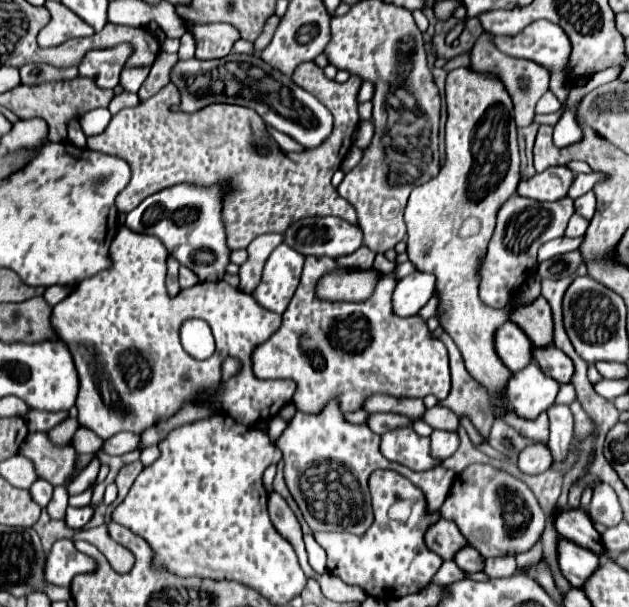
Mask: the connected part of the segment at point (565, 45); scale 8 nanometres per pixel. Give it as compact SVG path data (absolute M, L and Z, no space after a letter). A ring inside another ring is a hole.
M541 19L541 21L531 23L527 29L523 29L523 33L519 33L519 35L515 35L515 37L497 35L497 37L495 37L495 45L497 45L497 49L503 51L505 55L521 57L521 59L531 59L531 61L543 65L545 69L549 69L549 73L551 73L551 91L557 95L557 99L559 99L561 103L565 103L565 99L567 99L571 87L565 83L563 69L565 69L567 57L569 57L569 53L571 53L571 43L569 43L569 37L565 35L565 31L559 29L559 25Z

